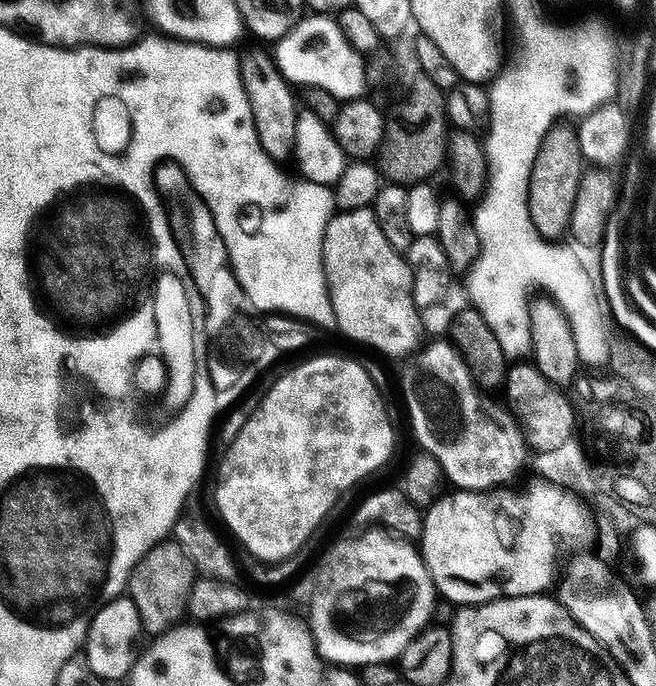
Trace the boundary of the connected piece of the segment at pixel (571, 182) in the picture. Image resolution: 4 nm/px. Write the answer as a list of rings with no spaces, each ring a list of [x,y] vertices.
[[[556,122],[548,127],[531,166],[530,186],[527,187],[527,209],[535,229],[540,236],[555,240],[567,231],[574,194],[584,173],[579,133],[573,125],[570,127],[564,123]]]

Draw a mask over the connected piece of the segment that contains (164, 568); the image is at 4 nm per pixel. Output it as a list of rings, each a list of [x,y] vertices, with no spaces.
[[[175,542],[156,544],[137,562],[128,579],[126,594],[134,602],[134,606],[138,606],[138,618],[145,633],[167,632],[169,628],[181,623],[188,611],[192,584],[197,578],[190,558],[182,550],[182,546]]]

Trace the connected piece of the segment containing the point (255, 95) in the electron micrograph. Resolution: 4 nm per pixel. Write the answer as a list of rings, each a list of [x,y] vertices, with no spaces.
[[[252,48],[245,56],[239,57],[240,78],[246,90],[246,98],[250,102],[250,114],[254,118],[254,126],[258,134],[258,142],[262,142],[262,150],[270,154],[272,160],[284,162],[292,156],[294,144],[294,126],[298,100],[292,97],[293,85],[285,80],[283,74],[276,69],[276,61],[260,48]]]

